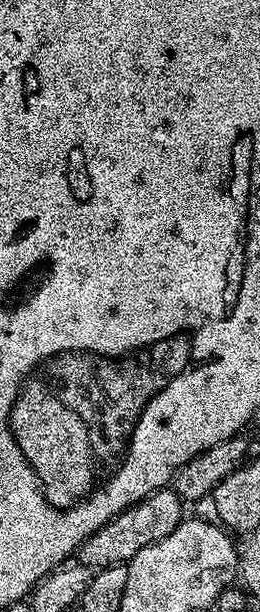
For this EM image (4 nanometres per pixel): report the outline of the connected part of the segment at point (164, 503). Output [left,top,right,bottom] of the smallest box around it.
[76,488,184,568]

